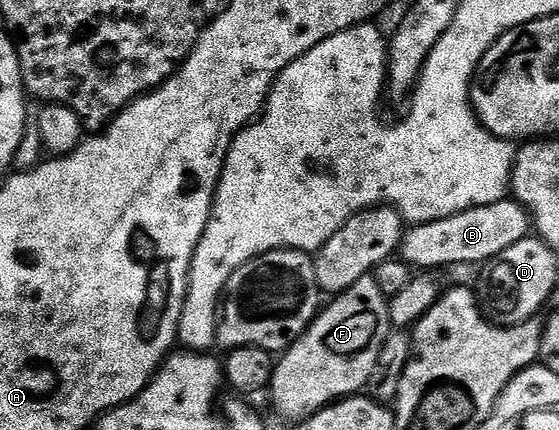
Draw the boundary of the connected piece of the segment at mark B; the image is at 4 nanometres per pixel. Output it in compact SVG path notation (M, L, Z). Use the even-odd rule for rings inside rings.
M508 197L493 205L481 205L428 223L416 223L404 234L401 258L412 269L444 269L454 263L483 263L493 261L509 245L528 238L533 220L527 208Z

